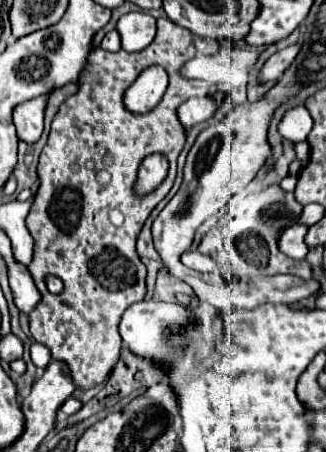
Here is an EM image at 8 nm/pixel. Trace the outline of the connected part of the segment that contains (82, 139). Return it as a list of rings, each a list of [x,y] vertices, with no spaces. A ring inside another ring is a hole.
[[[160,17],[156,39],[144,51],[92,51],[80,75],[78,93],[68,97],[54,115],[48,143],[38,163],[40,187],[26,217],[28,231],[34,239],[34,259],[28,271],[42,295],[30,313],[30,333],[34,341],[52,351],[54,361],[68,363],[76,389],[88,391],[106,381],[114,363],[120,359],[122,339],[116,331],[122,313],[146,297],[146,267],[134,243],[144,221],[168,195],[176,177],[176,159],[186,141],[176,109],[196,95],[196,81],[182,77],[180,69],[195,54],[192,33]],[[148,65],[166,67],[172,75],[170,87],[154,111],[146,115],[128,113],[122,107],[122,93]],[[150,153],[164,153],[170,161],[170,171],[162,187],[152,195],[136,197],[132,189],[136,171],[140,161]],[[86,161],[94,161],[94,169],[88,169]],[[100,169],[110,171],[112,181],[108,185],[96,181],[96,171]],[[50,239],[54,239],[54,243],[50,243]],[[112,255],[116,259],[110,259]],[[48,273],[64,281],[60,295],[46,291],[44,277]]]

